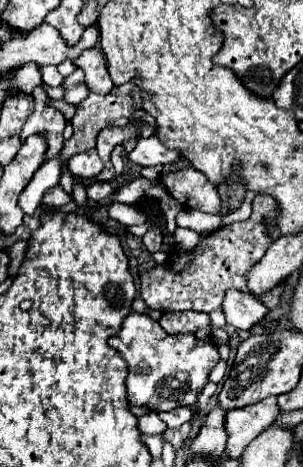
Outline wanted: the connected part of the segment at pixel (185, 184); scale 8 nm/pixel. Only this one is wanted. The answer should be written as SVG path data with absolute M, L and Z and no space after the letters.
M180 168L176 172L166 172L158 178L170 196L186 208L196 208L200 212L218 214L220 212L220 194L208 178L194 168Z

